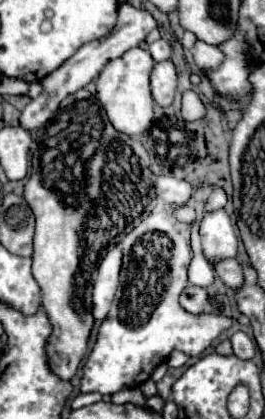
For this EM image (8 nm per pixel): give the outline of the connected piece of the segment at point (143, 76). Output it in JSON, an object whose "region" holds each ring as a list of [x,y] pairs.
{"region":[[[132,47],[122,57],[108,61],[96,81],[96,97],[104,105],[110,123],[120,133],[126,133],[130,137],[146,133],[148,127],[152,125],[152,119],[154,119],[154,113],[152,113],[154,99],[150,93],[152,67],[154,67],[152,55],[142,47]]]}

